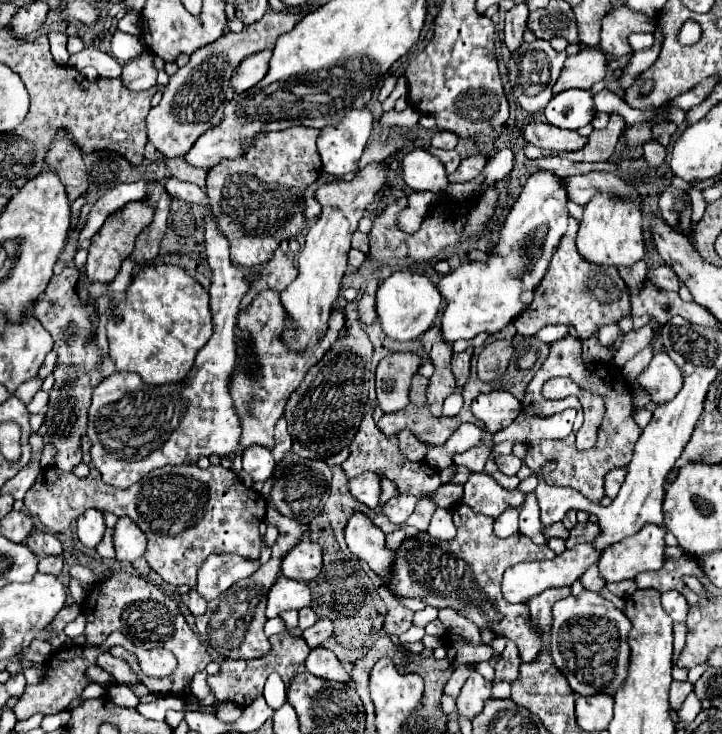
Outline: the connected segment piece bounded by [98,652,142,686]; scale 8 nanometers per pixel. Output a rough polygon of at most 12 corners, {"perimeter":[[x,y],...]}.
{"perimeter":[[110,652],[98,658],[118,684],[140,684],[140,676],[130,670],[124,658]]}

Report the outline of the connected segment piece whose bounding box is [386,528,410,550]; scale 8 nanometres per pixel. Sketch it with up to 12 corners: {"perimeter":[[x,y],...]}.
{"perimeter":[[400,528],[386,534],[386,544],[396,550],[410,536]]}

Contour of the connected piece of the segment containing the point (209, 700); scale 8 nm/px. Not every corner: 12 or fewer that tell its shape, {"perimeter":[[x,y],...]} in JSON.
{"perimeter":[[204,670],[194,676],[190,686],[200,708],[216,704],[208,688]]}

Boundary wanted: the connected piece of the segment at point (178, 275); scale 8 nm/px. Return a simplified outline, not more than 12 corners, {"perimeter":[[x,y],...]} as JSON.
{"perimeter":[[144,266],[108,318],[110,358],[180,382],[212,336],[206,290]]}

